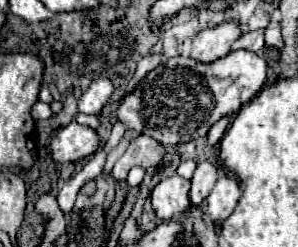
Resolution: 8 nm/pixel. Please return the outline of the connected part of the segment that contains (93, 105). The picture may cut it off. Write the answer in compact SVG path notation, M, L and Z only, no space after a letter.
M97 79L89 85L89 89L83 93L83 97L79 99L79 113L85 115L97 115L103 105L107 103L107 99L113 93L113 85L109 79Z

